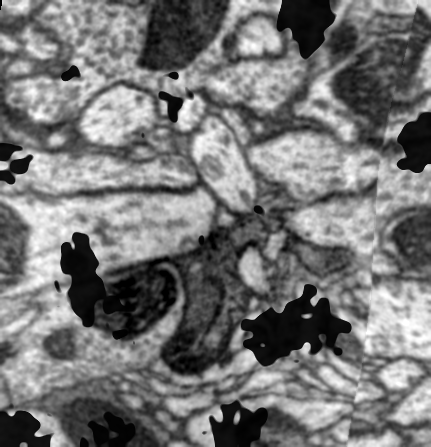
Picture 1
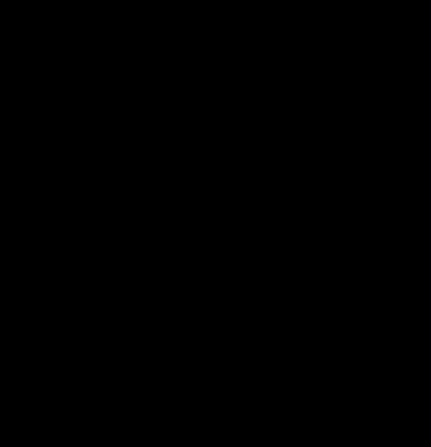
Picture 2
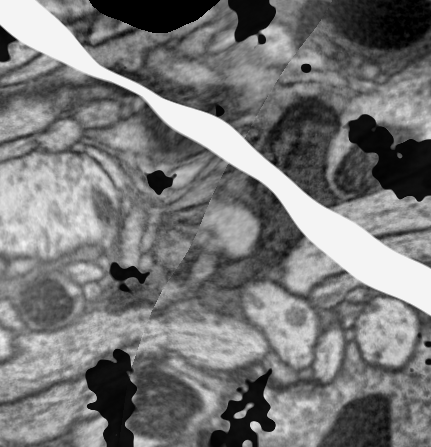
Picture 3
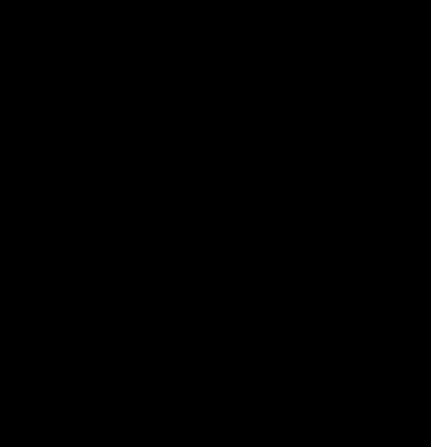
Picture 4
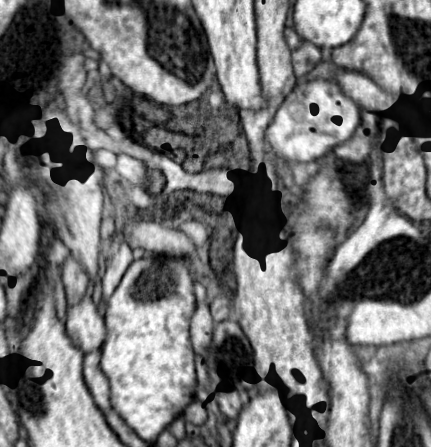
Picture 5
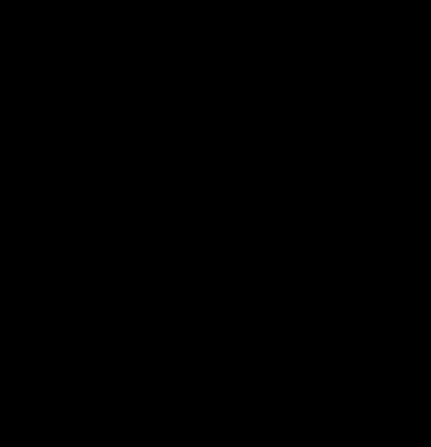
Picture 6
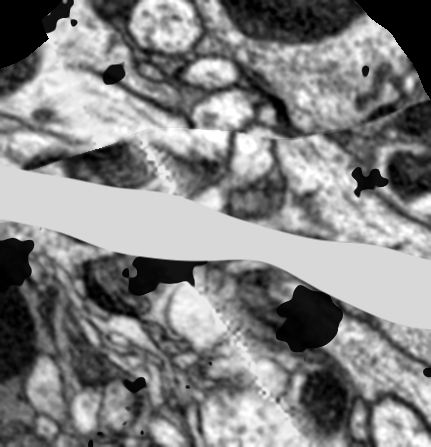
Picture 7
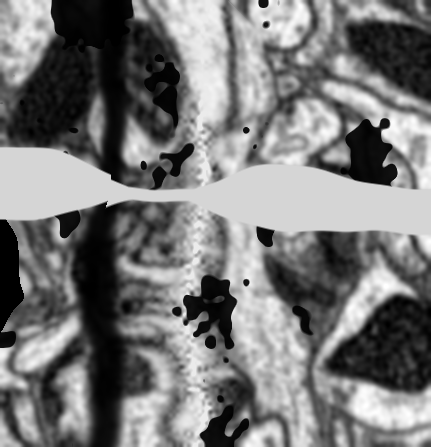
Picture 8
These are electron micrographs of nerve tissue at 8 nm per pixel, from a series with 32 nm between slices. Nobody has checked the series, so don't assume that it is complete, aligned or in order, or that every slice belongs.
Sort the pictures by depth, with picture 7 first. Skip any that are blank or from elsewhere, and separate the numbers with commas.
7, 3, 1, 5, 8

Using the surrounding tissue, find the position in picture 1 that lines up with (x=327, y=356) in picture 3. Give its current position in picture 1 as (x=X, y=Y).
(x=190, y=115)

